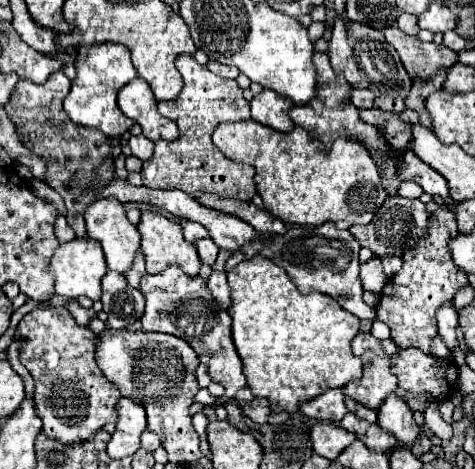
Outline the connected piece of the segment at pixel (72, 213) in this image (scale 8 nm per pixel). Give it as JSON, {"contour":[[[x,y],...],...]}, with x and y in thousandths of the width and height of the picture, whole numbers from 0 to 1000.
{"contour":[[[133,151],[112,156],[91,181],[40,168],[32,207],[23,207],[23,215],[11,224],[11,237],[36,275],[40,301],[48,301],[69,326],[91,335],[91,343],[99,343],[99,377],[107,377],[107,386],[99,390],[133,420],[141,441],[141,475],[158,493],[162,510],[175,510],[183,501],[175,454],[192,429],[208,424],[183,420],[183,412],[175,412],[175,394],[183,394],[192,360],[208,360],[217,377],[234,377],[238,352],[213,348],[217,335],[225,335],[225,318],[234,313],[234,305],[225,301],[225,292],[217,292],[217,284],[200,275],[175,275],[171,267],[149,267],[149,258],[141,258],[141,241],[133,241],[133,211],[145,198],[145,186],[149,173]]]}

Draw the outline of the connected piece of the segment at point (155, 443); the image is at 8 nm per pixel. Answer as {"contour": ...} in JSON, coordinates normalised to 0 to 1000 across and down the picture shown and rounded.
{"contour":[[[305,919],[305,923],[297,928],[297,953],[301,953],[301,957],[309,957],[309,962],[326,962],[335,949],[339,949],[339,940],[335,940],[335,932],[331,932],[326,923]]]}

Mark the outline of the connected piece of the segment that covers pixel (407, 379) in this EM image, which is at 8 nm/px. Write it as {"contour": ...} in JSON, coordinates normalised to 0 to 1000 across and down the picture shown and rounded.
{"contour":[[[844,744],[823,761],[823,791],[836,800],[840,825],[874,842],[949,846],[962,838],[962,778],[945,765],[895,757],[886,744]]]}

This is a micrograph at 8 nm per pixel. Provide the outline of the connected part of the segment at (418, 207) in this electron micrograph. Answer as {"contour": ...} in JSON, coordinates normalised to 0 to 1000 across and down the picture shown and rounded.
{"contour":[[[815,420],[806,441],[789,454],[777,480],[747,480],[735,493],[756,514],[760,527],[773,527],[785,535],[789,548],[806,552],[819,544],[848,544],[861,531],[874,531],[878,518],[899,501],[899,488],[907,480],[907,454],[899,450],[895,433],[886,424],[853,424],[853,420]]]}

